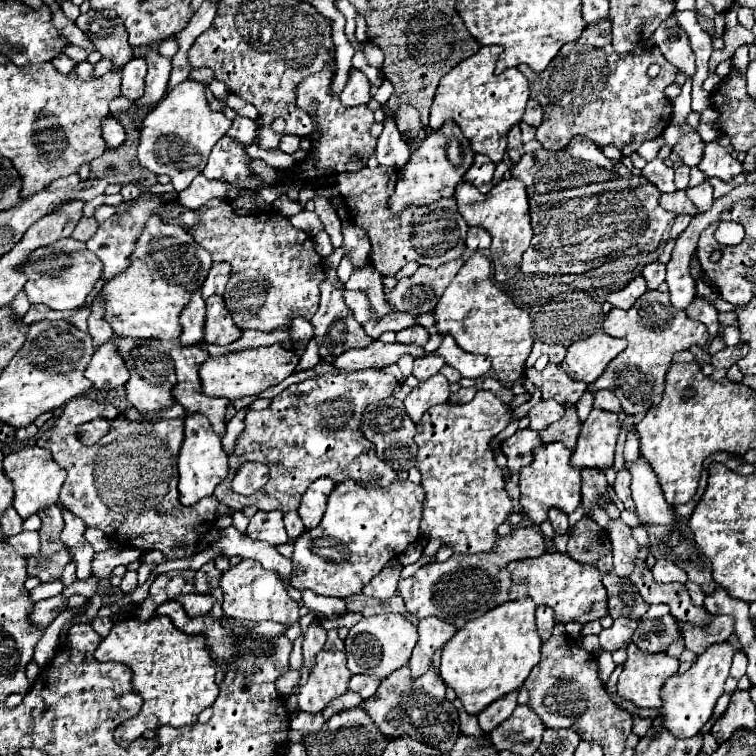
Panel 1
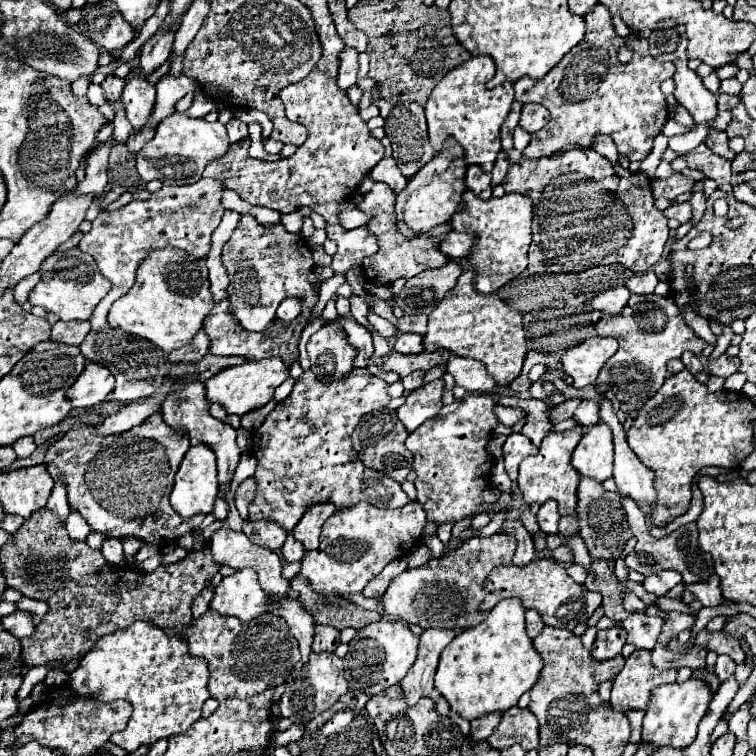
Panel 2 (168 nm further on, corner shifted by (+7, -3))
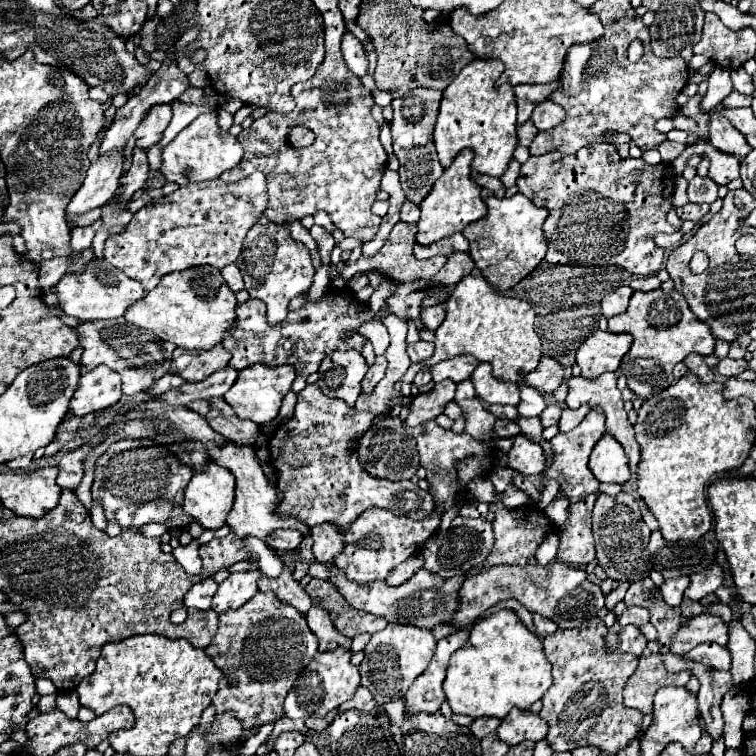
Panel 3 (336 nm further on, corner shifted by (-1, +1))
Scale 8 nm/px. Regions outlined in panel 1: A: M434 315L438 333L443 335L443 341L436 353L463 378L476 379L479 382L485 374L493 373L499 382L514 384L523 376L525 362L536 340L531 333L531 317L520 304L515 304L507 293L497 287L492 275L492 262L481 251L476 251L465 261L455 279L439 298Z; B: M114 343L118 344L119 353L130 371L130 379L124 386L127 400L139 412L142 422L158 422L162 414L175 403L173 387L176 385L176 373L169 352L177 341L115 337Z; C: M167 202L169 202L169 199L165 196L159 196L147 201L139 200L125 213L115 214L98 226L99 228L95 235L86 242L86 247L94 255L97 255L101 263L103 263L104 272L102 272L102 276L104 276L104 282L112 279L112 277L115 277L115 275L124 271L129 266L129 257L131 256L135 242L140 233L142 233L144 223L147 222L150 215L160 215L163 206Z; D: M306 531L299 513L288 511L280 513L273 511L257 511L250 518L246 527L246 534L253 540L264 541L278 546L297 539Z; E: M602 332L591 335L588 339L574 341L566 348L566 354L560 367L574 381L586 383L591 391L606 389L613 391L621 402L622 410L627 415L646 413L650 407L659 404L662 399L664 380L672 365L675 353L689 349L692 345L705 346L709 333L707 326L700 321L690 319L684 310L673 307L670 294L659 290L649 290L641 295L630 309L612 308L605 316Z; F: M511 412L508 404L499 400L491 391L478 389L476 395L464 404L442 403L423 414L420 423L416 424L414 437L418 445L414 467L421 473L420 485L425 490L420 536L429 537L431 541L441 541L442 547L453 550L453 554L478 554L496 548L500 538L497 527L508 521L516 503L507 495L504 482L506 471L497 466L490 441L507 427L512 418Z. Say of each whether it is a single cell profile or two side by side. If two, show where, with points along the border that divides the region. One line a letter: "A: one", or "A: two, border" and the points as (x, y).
A: two, border (443, 335), (448, 333), (463, 350), (486, 355), (490, 359), (491, 372)
B: one
C: one
D: two, border (283, 514), (283, 526), (286, 535), (291, 540)
E: two, border (602, 332), (604, 331), (612, 336), (623, 338), (625, 340), (625, 347), (588, 386)
F: one

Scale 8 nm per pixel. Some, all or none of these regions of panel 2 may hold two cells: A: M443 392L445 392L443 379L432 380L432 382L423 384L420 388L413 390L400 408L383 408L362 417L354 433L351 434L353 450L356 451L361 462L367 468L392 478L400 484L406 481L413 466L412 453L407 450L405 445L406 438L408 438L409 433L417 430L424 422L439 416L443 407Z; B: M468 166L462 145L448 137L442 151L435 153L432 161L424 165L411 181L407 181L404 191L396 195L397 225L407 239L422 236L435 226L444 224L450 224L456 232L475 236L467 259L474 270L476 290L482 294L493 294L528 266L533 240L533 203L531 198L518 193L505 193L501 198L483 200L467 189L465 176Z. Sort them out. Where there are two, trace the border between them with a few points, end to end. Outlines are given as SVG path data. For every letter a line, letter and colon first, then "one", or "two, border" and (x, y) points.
A: two, border (397, 409), (397, 418), (409, 432)
B: two, border (467, 189), (462, 194), (462, 208), (451, 218), (450, 223)

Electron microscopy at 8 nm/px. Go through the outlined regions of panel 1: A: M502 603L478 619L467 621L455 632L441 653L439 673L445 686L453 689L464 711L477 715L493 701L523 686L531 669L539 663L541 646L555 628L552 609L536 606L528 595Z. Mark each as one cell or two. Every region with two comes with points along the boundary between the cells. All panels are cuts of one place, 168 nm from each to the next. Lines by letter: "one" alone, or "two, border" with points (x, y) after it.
A: two, border (537, 606), (535, 610), (535, 625), (538, 637), (542, 641)

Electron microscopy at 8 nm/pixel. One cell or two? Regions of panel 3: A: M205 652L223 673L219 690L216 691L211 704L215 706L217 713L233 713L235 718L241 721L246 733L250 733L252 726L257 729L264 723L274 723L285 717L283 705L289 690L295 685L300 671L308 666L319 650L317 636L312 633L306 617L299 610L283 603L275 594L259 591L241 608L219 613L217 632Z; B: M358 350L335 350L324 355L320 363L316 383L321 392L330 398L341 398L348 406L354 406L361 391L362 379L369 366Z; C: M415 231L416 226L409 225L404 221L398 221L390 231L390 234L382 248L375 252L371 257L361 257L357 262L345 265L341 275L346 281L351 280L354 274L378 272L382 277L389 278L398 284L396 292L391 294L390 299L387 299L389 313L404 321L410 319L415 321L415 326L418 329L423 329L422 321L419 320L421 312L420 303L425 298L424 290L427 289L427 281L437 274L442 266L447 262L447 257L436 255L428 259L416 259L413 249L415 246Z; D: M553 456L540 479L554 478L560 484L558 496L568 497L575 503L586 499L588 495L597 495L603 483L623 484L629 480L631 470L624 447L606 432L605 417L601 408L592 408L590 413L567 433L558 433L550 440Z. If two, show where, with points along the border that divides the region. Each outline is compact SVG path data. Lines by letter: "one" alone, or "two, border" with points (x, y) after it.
A: one
B: one
C: two, border (426, 281), (423, 278), (416, 278), (413, 281), (398, 284)
D: two, border (605, 431), (593, 446), (587, 461), (587, 467), (601, 484)

